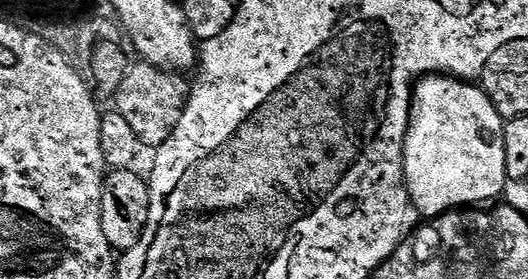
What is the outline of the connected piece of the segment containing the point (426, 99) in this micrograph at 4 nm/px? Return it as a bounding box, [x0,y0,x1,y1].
[407,75,507,218]

